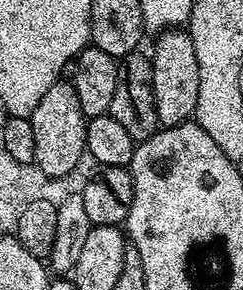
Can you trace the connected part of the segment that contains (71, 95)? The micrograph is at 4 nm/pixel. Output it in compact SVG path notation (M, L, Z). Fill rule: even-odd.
M59 81L43 93L39 105L35 105L35 113L28 118L31 129L35 133L35 157L33 162L43 173L53 179L61 179L87 154L85 149L86 118L83 109L79 109L79 97L75 93L72 82Z

